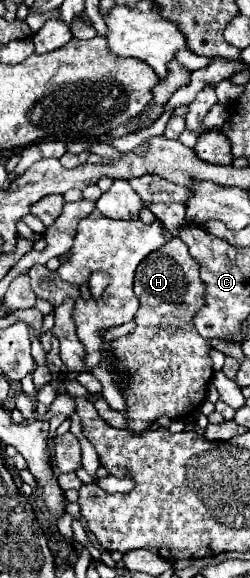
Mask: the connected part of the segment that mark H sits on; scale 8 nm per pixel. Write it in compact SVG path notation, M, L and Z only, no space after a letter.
M172 238L138 264L134 276L134 292L140 302L140 308L134 316L136 328L128 336L112 340L108 344L108 350L112 354L114 370L122 374L120 380L130 382L126 388L122 388L122 396L126 402L124 418L128 420L126 428L140 434L146 432L162 416L168 416L170 420L186 420L188 416L196 414L206 400L206 390L212 382L214 368L212 358L208 356L210 346L192 324L192 314L196 314L204 306L204 284L200 280L200 264L190 256L188 246L180 238Z

